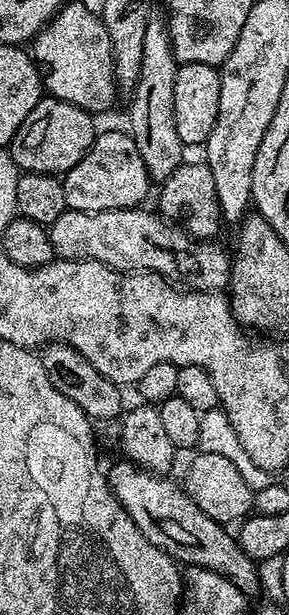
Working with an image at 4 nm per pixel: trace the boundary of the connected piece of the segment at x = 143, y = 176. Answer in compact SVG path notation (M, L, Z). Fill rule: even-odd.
M127 131L104 132L86 150L82 162L63 173L66 206L79 212L113 212L119 208L138 208L148 196L150 177L138 146Z

